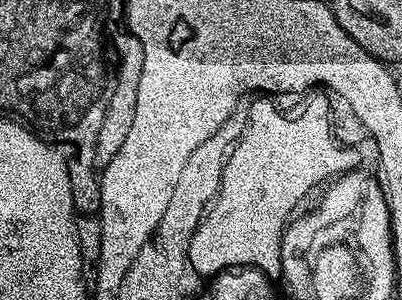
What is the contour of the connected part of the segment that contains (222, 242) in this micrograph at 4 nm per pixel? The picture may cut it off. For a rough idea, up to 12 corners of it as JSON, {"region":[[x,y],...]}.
{"region":[[249,107],[192,228],[198,276],[281,275],[312,187],[358,166],[329,107]]}

